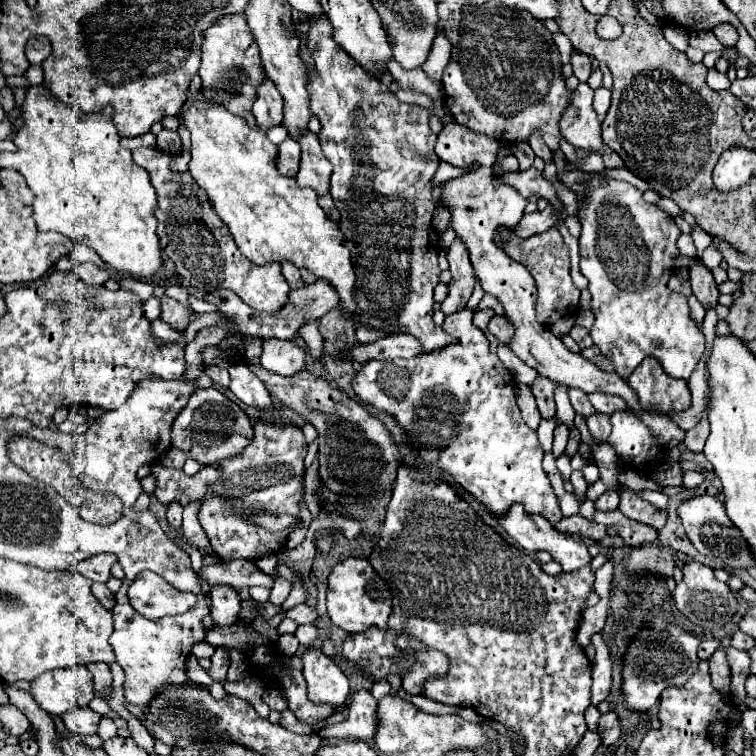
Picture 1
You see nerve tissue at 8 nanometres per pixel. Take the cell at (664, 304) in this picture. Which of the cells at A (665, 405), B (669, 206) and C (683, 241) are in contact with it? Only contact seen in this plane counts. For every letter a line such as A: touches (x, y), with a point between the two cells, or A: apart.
A: touches (660, 367)
B: touches (664, 211)
C: touches (677, 246)

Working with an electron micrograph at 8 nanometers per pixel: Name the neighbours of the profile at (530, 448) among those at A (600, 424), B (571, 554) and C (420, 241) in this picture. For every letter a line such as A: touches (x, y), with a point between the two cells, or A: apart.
A: apart
B: touches (527, 512)
C: touches (445, 345)

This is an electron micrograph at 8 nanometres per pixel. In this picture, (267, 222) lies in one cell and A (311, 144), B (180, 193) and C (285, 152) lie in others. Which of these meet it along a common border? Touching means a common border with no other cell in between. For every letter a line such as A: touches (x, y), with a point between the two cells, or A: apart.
A: touches (306, 186)
B: touches (227, 226)
C: touches (278, 168)

